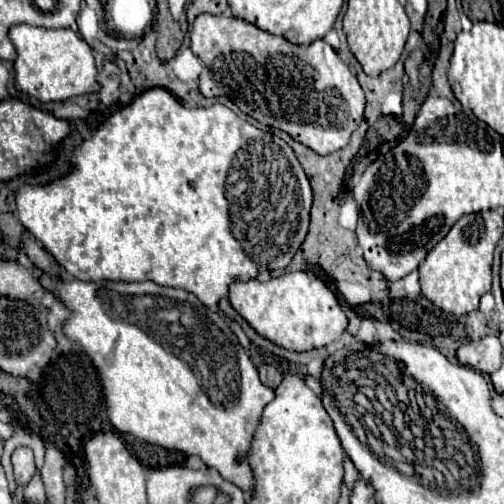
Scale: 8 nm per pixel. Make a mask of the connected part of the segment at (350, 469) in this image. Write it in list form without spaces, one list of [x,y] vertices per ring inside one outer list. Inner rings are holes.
[[[345,456],[344,462],[343,462],[343,467],[344,467],[344,477],[343,477],[343,482],[346,484],[346,486],[351,489],[352,485],[354,484],[354,481],[358,478],[358,471],[355,468],[354,464],[352,461]]]

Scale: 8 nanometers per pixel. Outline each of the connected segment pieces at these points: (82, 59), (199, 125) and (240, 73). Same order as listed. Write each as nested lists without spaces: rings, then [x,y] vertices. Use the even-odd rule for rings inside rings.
[[[16,25],[10,29],[10,39],[18,51],[14,61],[16,89],[36,97],[38,101],[68,101],[70,97],[98,93],[98,69],[90,45],[72,29],[42,29]]]
[[[160,87],[148,89],[142,95],[138,95],[130,103],[130,107],[124,107],[124,109],[116,111],[114,115],[110,115],[108,121],[96,131],[96,135],[86,139],[74,151],[72,161],[74,161],[74,171],[68,177],[62,177],[54,183],[40,185],[40,187],[24,185],[16,195],[16,205],[18,205],[20,223],[38,241],[42,241],[42,245],[54,255],[54,259],[72,277],[76,277],[80,281],[154,281],[164,287],[184,289],[184,291],[196,295],[206,307],[214,307],[220,297],[226,297],[228,285],[232,281],[248,281],[248,279],[254,279],[262,271],[276,271],[276,269],[288,267],[308,233],[312,189],[310,189],[308,177],[302,171],[294,151],[278,135],[274,135],[270,131],[260,131],[258,127],[240,119],[234,111],[230,111],[224,105],[186,109],[166,89],[160,89]],[[230,211],[238,211],[236,215],[240,215],[240,221],[250,221],[246,217],[256,217],[258,235],[244,235],[244,231],[240,231],[240,235],[238,235],[236,225],[232,223]]]
[[[198,15],[190,31],[192,51],[200,57],[204,69],[200,73],[200,91],[204,97],[228,97],[242,113],[274,129],[286,131],[292,139],[314,149],[320,155],[342,149],[352,131],[364,117],[364,91],[352,71],[344,63],[328,67],[324,61],[324,41],[316,39],[310,45],[294,45],[284,37],[266,33],[256,25],[226,15]]]

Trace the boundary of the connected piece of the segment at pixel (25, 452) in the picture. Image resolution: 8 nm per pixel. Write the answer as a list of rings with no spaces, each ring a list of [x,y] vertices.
[[[18,447],[12,453],[12,465],[14,465],[14,477],[18,485],[26,485],[34,473],[36,473],[36,465],[34,465],[34,453],[30,447]]]

